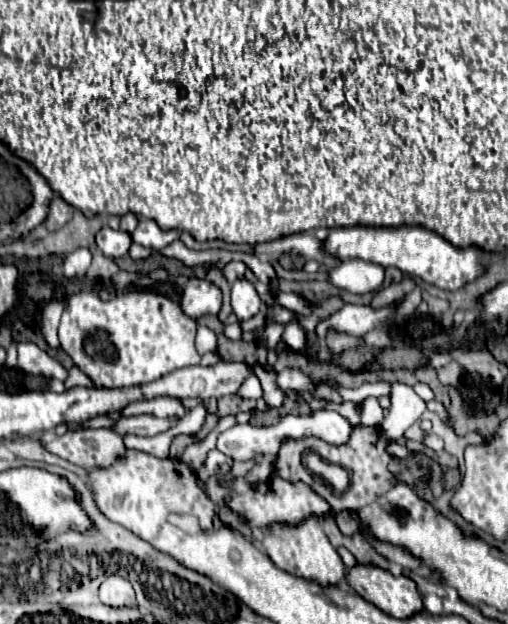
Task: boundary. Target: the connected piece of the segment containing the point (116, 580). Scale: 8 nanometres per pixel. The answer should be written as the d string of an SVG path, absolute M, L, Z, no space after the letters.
M117 573L109 575L101 583L99 599L101 599L101 603L111 605L111 607L135 607L137 605L135 603L135 591L133 591L131 583Z

